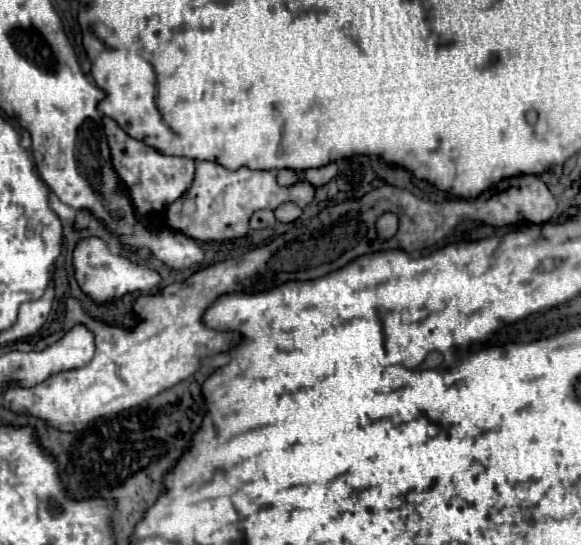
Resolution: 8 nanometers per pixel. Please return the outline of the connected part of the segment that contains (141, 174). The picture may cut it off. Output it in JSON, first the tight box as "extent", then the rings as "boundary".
{"extent":[104,118,194,214],"boundary":[[[104,118],[104,132],[108,136],[108,144],[112,150],[112,162],[120,176],[120,180],[128,186],[132,202],[138,210],[138,214],[148,212],[160,212],[174,200],[178,200],[194,180],[194,160],[190,158],[178,158],[178,156],[164,156],[156,152],[154,148],[146,146],[140,140],[130,138],[112,118]]]}

